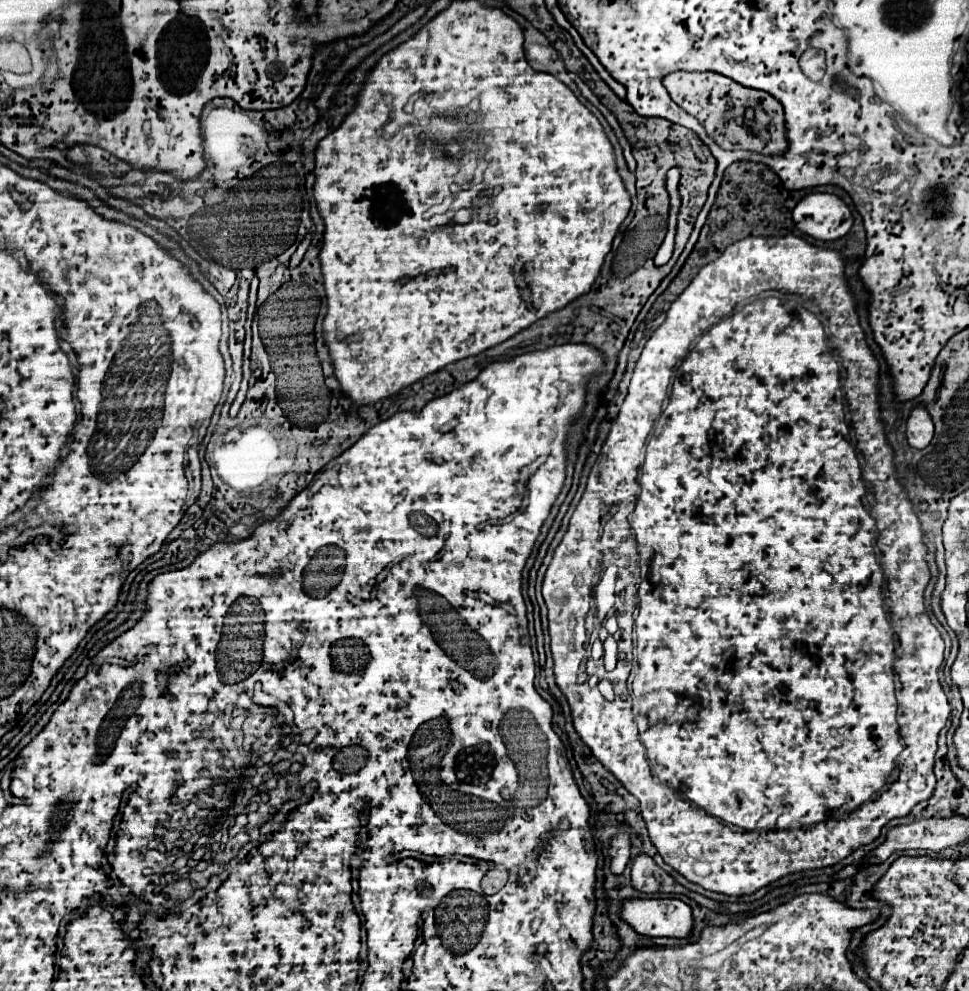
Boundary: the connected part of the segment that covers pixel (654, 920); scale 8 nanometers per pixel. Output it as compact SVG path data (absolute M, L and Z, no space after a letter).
M633 899L621 909L621 917L641 935L687 939L693 933L693 911L679 899Z

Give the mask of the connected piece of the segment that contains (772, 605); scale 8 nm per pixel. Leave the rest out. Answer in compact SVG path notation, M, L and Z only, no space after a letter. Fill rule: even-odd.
M750 235L745 237L745 239L741 239L741 241L737 241L737 243L733 243L733 245L729 245L729 247L721 253L721 257L717 257L715 261L711 261L709 265L705 265L705 267L697 273L697 277L689 283L689 287L687 287L687 289L685 289L685 291L671 303L671 307L669 307L669 311L667 311L667 319L665 319L665 323L663 323L659 329L655 329L655 333L653 333L653 335L649 337L649 341L645 343L643 353L641 353L639 361L637 361L637 365L635 365L635 373L633 373L633 379L631 379L631 385L629 385L629 393L627 393L627 397L625 397L625 401L623 401L623 407L621 407L621 411L619 411L619 417L615 419L615 423L613 423L613 427L611 427L611 431L609 431L609 437L607 437L603 449L601 449L601 453L599 453L599 459L597 459L597 463L595 463L593 469L591 469L591 475L589 475L589 481L587 481L587 489L585 489L585 493L583 493L583 497L581 497L581 501L579 501L579 505L577 505L577 509L575 509L575 513L573 513L573 517L571 517L571 523L569 523L567 533L563 535L563 541L559 543L559 547L557 547L555 553L553 553L553 561L551 561L551 565L549 565L547 573L545 573L545 579L543 579L543 599L545 599L547 609L549 609L549 635L551 635L551 653L553 653L554 675L555 679L557 679L559 689L563 691L563 695L565 695L567 701L569 701L575 731L579 733L581 741L593 751L593 755L595 755L595 757L597 757L597 759L599 759L599 761L601 761L601 763L603 763L603 765L605 765L605 767L607 767L607 769L609 769L609 771L623 783L623 787L639 799L639 803L641 803L641 815L643 815L643 819L645 819L645 823L647 823L649 837L651 837L653 845L657 847L659 855L663 857L663 861L665 861L667 865L671 865L675 871L679 871L687 881L697 883L697 885L701 885L703 889L709 889L709 891L715 891L715 893L725 893L725 895L751 895L751 893L759 891L761 887L765 887L765 885L769 885L769 883L773 883L773 881L777 881L777 879L781 879L781 877L785 877L785 875L789 875L789 873L807 871L807 869L823 869L823 867L835 865L835 863L843 861L851 851L855 851L855 849L859 847L859 843L861 843L861 845L867 845L867 843L875 841L875 839L879 837L883 825L887 825L891 819L909 815L909 811L911 811L919 801L925 801L925 799L929 799L929 795L933 795L935 785L937 785L935 775L933 775L933 757L935 757L935 751L937 751L937 735L939 735L939 731L945 727L947 717L949 717L949 711L951 711L951 709L949 709L949 703L947 703L947 697L945 697L945 693L943 693L943 689L941 689L939 677L937 677L937 669L939 669L939 665L941 665L941 661L943 661L943 639L941 639L941 633L937 631L937 627L931 623L931 619L929 619L929 615L927 615L927 611L925 611L925 605L923 605L923 601L925 601L925 597L923 597L923 595L925 595L925 587L927 587L927 583L929 583L929 579L931 579L931 573L929 573L929 567L927 567L927 561L925 561L927 547L925 547L925 543L923 543L923 529L921 529L921 523L919 523L919 519L917 519L917 515L915 515L915 511L913 511L913 505L911 505L911 501L909 501L909 497L907 497L907 491L905 491L905 487L901 485L901 481L899 481L899 477L897 477L897 469L895 469L895 453L893 453L893 447L891 447L889 441L887 441L885 425L883 425L881 415L879 415L879 363L877 363L877 357L873 355L873 351L869 349L869 345L867 345L867 341L865 341L865 333L863 333L863 329L861 329L861 325L859 325L859 317L857 317L857 309L855 309L855 307L857 307L857 301L855 301L855 297L853 297L851 289L849 289L849 283L847 283L847 279L845 279L845 259L843 259L837 251L833 251L833 249L821 249L821 247L815 247L815 245L811 245L811 243L807 243L805 239L801 239L801 237L795 235L778 237ZM769 289L781 289L781 291L785 291L785 293L799 293L799 295L811 297L811 299L815 299L815 301L819 303L823 315L825 315L827 321L829 321L829 335L831 335L831 341L835 343L835 349L837 349L837 353L839 353L839 357L841 357L841 365L843 365L843 369L847 369L847 377L843 377L843 391L841 391L841 365L835 361L833 349L829 347L829 339L827 339L827 335L825 335L825 327L823 327L821 319L819 319L817 315L813 315L809 309L805 309L801 303L797 303L795 299L787 299L787 297L785 297L785 299L781 299L781 297L763 297L763 299L753 299L753 301L747 303L743 309L733 311L735 305L741 305L741 303L749 301L751 297L757 297L761 291L769 291ZM681 359L683 359L683 363L681 363L681 367L679 367L679 371L677 371L677 377L675 377L675 381L673 381L673 389L671 389L669 403L667 403L667 407L663 409L663 401L665 401L665 397L667 397L667 393L669 393L669 385L671 385L673 369L675 369L675 365L677 365ZM843 393L845 393L847 403L849 403L851 427L853 427L855 433L857 433L857 449L859 449L859 451L863 453L863 457L865 457L863 475L861 475L861 463L859 463L857 451L855 451L853 443L849 441L849 439L851 439L851 429L849 429L849 425L847 425L847 421L845 421L845 397L843 397ZM875 537L877 537L877 547L879 547L879 551L881 551L881 555L883 555L883 557L881 557L881 565L883 565L883 567L877 563L877 557L875 557L875 549L873 549ZM607 555L610 555L611 559L608 559L611 561L610 564L601 565L601 561L603 561ZM883 583L885 583L885 603L889 605L889 611L891 611L891 615L893 615L893 617L891 617L891 623L889 623L889 619L887 619L887 611L885 611L885 607L883 607ZM591 593L595 596L596 600L596 625L598 628L600 628L602 621L606 619L606 615L609 612L609 609L607 609L608 603L605 599L604 604L602 604L602 598L616 598L615 605L613 606L613 608L615 607L616 609L616 618L621 614L620 619L618 619L619 630L614 634L614 638L618 643L617 664L615 669L608 672L606 677L613 683L615 694L615 699L613 699L613 701L607 701L607 699L601 695L601 691L599 691L597 687L589 687L587 683L577 683L577 671L579 671L581 661L587 659L587 657L591 657L591 647L587 647L589 643L587 643L587 633L585 633L585 627L583 627L583 619L585 619L585 615L587 615L589 609L591 609L591 605L589 605ZM636 605L635 633L637 633L637 649L633 651L633 611ZM893 631L895 631L897 637L899 637L897 655L895 655L895 633L893 633ZM745 683L753 683L753 701L747 701L747 703L745 703ZM893 769L896 769L895 771L899 773L897 779L891 777L891 771L893 771Z

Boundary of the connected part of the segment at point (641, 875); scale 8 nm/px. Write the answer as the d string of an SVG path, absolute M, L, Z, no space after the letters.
M639 853L631 865L631 883L643 893L683 893L691 897L693 893L679 885L669 873L665 873L647 853Z

